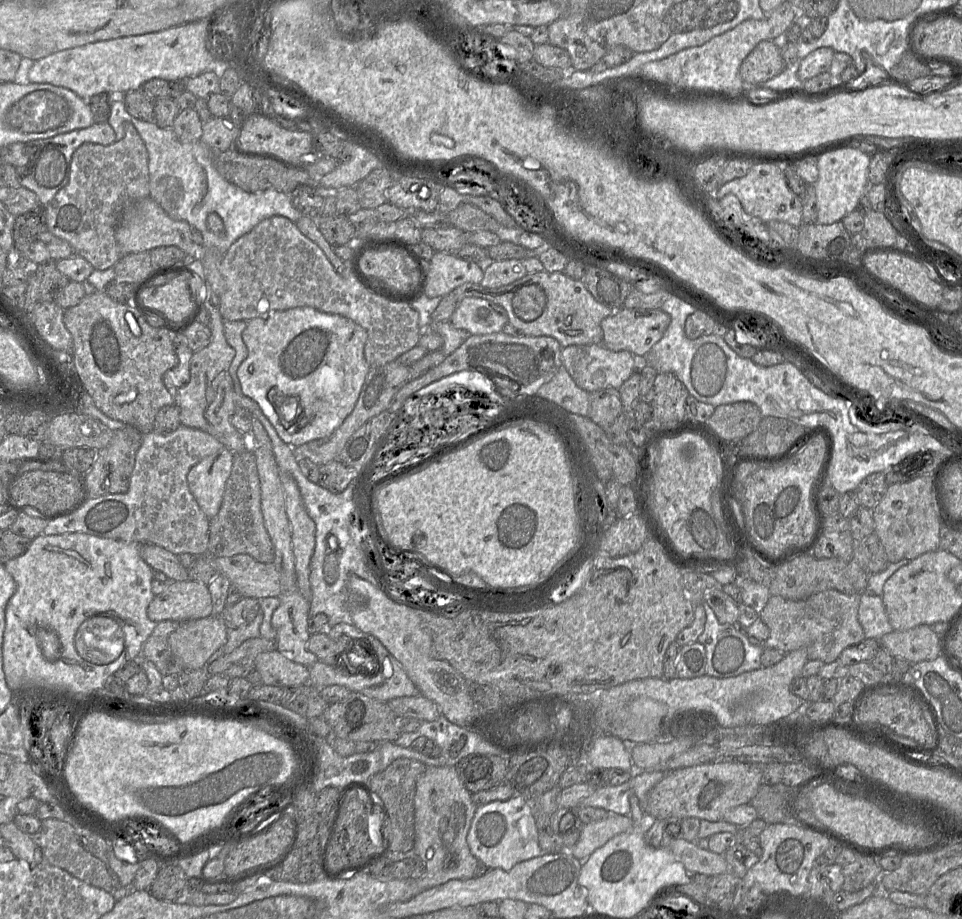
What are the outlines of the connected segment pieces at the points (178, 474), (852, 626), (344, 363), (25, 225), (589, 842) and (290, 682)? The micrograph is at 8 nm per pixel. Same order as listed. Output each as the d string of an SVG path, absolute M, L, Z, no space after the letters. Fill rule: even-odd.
M183 425L168 434L155 431L143 434L126 493L85 499L69 515L49 520L42 534L48 536L80 532L100 538L155 544L175 555L205 555L208 549L209 519L191 494L187 475L194 465L223 447L211 434Z
M835 589L824 590L798 601L770 595L759 614L761 621L769 628L765 648L783 653L806 648L809 660L821 660L825 664L837 660L845 648L865 639L858 620L860 600L861 594L844 594Z
M305 306L276 311L268 317L249 320L242 339L248 349L248 356L237 371L242 392L260 406L284 443L297 447L326 438L351 414L370 370L364 356L367 331L363 327L341 315L324 313ZM271 389L276 389L275 404L268 400L267 395ZM288 397L295 397L302 408L296 422L287 422L281 411L282 403Z
M39 207L23 215L15 217L13 226L14 247L23 254L23 251L38 236L47 231L44 207Z
M608 813L608 816L602 820L585 824L576 845L566 850L577 859L589 858L595 850L605 845L611 838L631 829L632 820L629 816Z
M277 649L260 653L255 659L255 670L265 685L288 689L309 684L309 667L291 660Z

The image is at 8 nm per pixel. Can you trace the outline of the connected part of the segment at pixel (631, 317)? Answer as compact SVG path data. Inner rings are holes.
M621 307L601 321L602 345L611 351L646 355L669 324L669 314L661 309Z

